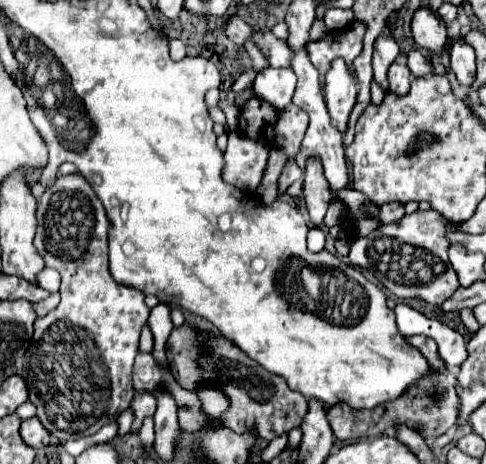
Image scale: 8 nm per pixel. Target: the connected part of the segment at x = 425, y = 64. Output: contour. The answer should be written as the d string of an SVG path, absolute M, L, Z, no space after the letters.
M412 49L408 51L408 69L412 71L414 77L426 77L432 73L432 63L430 63L430 53L422 49Z

